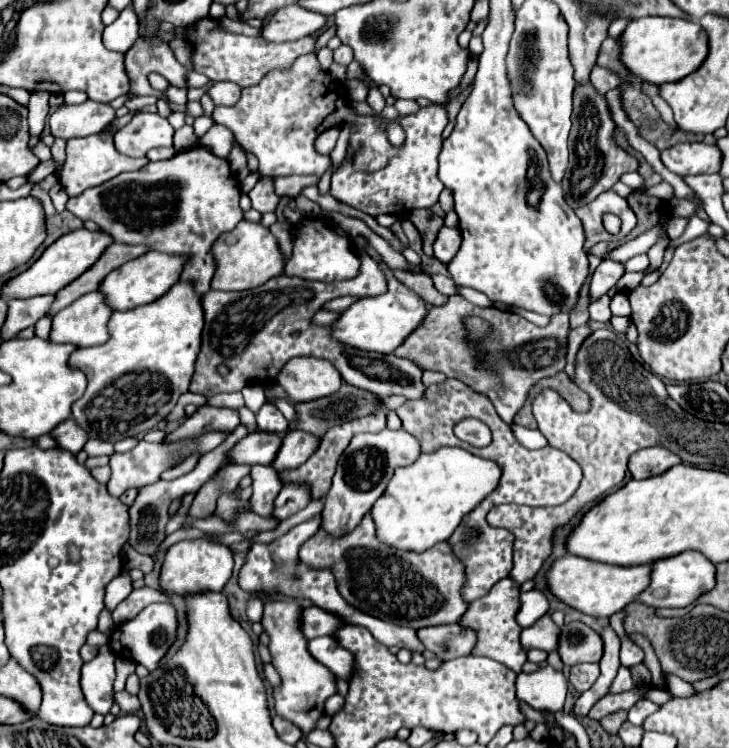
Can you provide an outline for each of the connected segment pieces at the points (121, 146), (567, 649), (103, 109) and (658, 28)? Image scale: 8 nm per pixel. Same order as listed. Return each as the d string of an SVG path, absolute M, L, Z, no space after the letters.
M136 113L122 135L114 135L114 147L128 157L144 157L152 147L170 147L172 135L172 125L158 113Z
M572 621L562 627L558 639L558 653L568 667L586 661L600 661L604 653L604 643L600 633L590 629L586 623Z
M90 99L80 105L64 103L50 115L50 129L54 137L88 137L100 133L106 125L112 123L114 117L116 109L112 109L108 103Z
M642 17L626 25L618 39L620 63L630 71L632 77L648 81L654 85L672 83L694 69L708 55L708 37L704 29L688 19L670 19L670 17Z

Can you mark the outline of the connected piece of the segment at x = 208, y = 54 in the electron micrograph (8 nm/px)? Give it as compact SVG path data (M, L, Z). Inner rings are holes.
M204 17L196 21L192 27L186 31L188 41L192 43L194 49L194 71L204 73L212 81L230 81L240 87L256 85L264 73L270 69L286 69L292 65L292 61L304 53L312 53L316 49L316 35L298 39L298 41L288 41L288 43L268 43L262 37L244 37L244 35L232 35L222 31L216 19Z

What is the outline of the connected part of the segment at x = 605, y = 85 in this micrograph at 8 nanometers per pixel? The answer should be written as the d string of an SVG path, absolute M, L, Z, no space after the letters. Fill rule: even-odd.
M597 63L591 71L590 80L601 95L605 95L609 90L617 88L621 83L629 81L628 79L621 79L616 73L600 67Z

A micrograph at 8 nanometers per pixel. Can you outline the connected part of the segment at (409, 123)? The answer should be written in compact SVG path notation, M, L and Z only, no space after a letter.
M428 105L422 107L418 113L400 117L398 123L406 131L406 143L400 149L392 149L392 157L388 167L372 173L372 177L360 177L350 163L350 153L356 145L348 147L348 155L340 169L332 175L332 189L330 195L340 199L342 203L360 209L372 217L382 213L404 217L404 213L418 209L418 207L432 207L438 203L438 195L442 193L444 185L438 179L438 153L442 149L442 131L448 123L446 105Z

